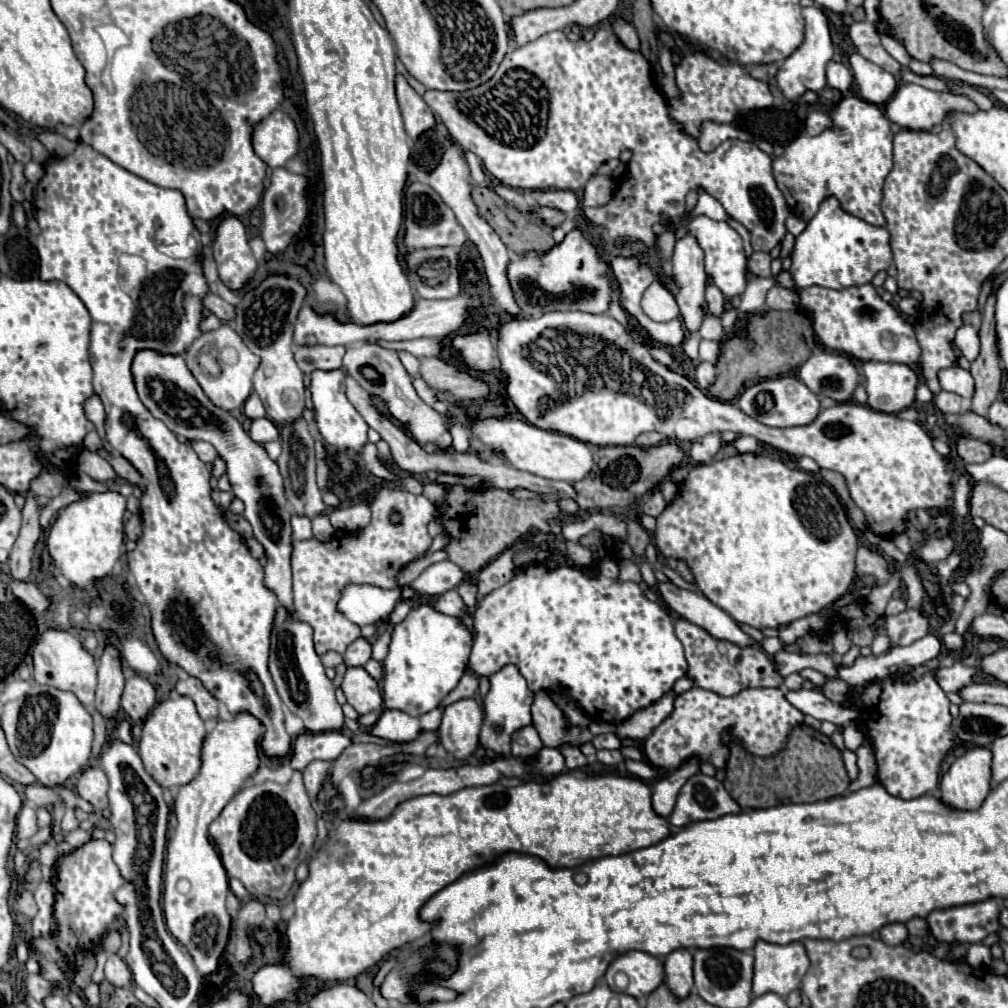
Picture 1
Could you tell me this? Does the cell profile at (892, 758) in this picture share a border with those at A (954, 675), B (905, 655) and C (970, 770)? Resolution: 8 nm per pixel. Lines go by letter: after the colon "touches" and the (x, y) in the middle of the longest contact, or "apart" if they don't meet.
A: touches (939, 682)
B: touches (880, 680)
C: touches (939, 781)

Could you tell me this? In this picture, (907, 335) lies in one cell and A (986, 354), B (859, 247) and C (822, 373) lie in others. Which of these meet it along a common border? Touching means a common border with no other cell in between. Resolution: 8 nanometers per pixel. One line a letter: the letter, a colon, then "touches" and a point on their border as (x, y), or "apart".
A: apart
B: touches (835, 289)
C: touches (847, 356)

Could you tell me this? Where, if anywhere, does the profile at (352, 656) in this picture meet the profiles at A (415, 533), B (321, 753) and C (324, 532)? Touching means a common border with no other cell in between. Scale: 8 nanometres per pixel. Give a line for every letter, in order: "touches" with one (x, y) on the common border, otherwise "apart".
A: touches (350, 644)
B: apart
C: apart

